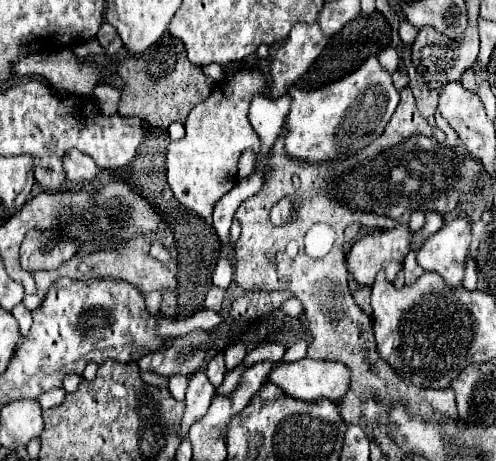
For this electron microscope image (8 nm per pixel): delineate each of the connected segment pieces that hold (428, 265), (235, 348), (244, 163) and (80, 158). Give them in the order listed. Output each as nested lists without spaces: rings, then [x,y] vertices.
[[[456,218],[444,224],[434,236],[430,236],[418,250],[418,264],[424,270],[440,274],[446,284],[460,286],[464,276],[464,262],[470,246],[470,224],[464,218]]]
[[[236,342],[236,344],[228,346],[228,348],[226,348],[226,352],[224,352],[226,368],[228,368],[228,370],[236,368],[236,366],[242,362],[242,354],[246,354],[246,350],[244,350],[244,346],[242,346],[240,342]]]
[[[244,152],[244,158],[240,158],[240,166],[238,166],[238,178],[250,178],[254,172],[254,154],[252,152]]]
[[[70,150],[64,154],[64,160],[62,160],[62,166],[64,166],[64,174],[68,180],[72,182],[80,182],[80,180],[92,180],[100,168],[94,164],[94,160],[78,150]]]

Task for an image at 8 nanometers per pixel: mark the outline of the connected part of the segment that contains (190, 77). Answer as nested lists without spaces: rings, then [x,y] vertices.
[[[164,36],[150,52],[140,58],[126,58],[120,62],[118,76],[124,82],[118,114],[124,118],[138,116],[156,128],[168,128],[172,122],[186,122],[188,112],[198,102],[204,102],[214,86],[202,68],[194,66],[186,58],[184,44],[174,36]]]

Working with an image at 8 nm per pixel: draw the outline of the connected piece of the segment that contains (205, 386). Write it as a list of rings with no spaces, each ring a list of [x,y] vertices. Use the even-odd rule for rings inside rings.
[[[204,370],[196,372],[190,382],[188,382],[188,390],[186,390],[186,412],[182,418],[182,436],[188,432],[188,428],[200,418],[204,416],[204,412],[208,412],[208,404],[214,398],[214,386],[208,382]]]

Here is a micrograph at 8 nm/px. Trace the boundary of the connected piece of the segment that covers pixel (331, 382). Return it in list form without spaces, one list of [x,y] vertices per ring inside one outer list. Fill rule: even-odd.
[[[298,360],[292,364],[276,364],[272,368],[272,372],[268,374],[266,382],[280,386],[280,390],[288,396],[294,396],[296,400],[304,400],[304,402],[312,402],[312,400],[320,400],[320,398],[328,398],[332,402],[338,402],[348,386],[350,386],[350,370],[340,364],[340,362],[322,362],[322,360]]]

